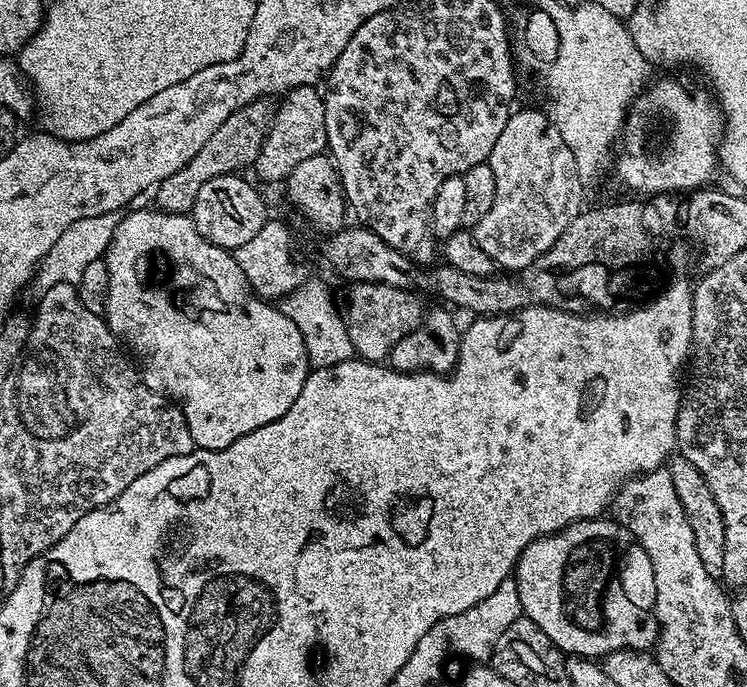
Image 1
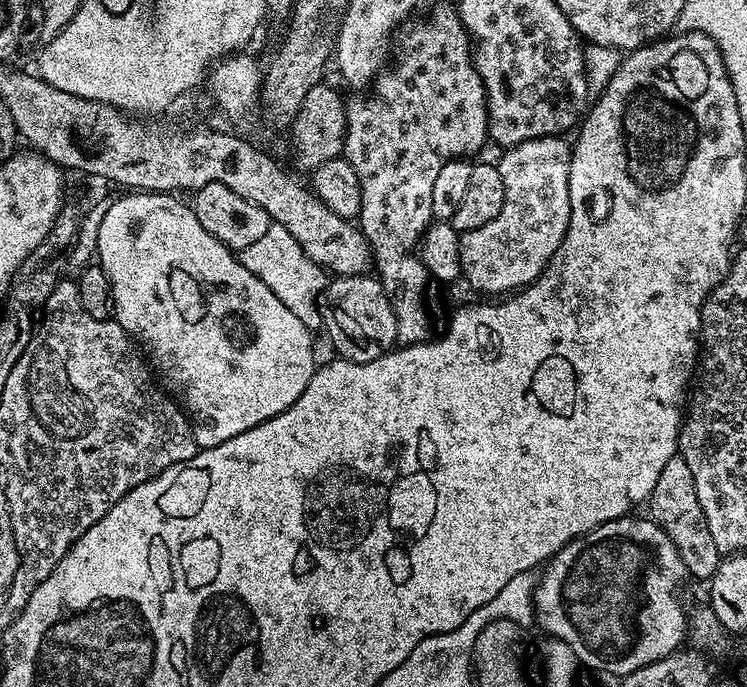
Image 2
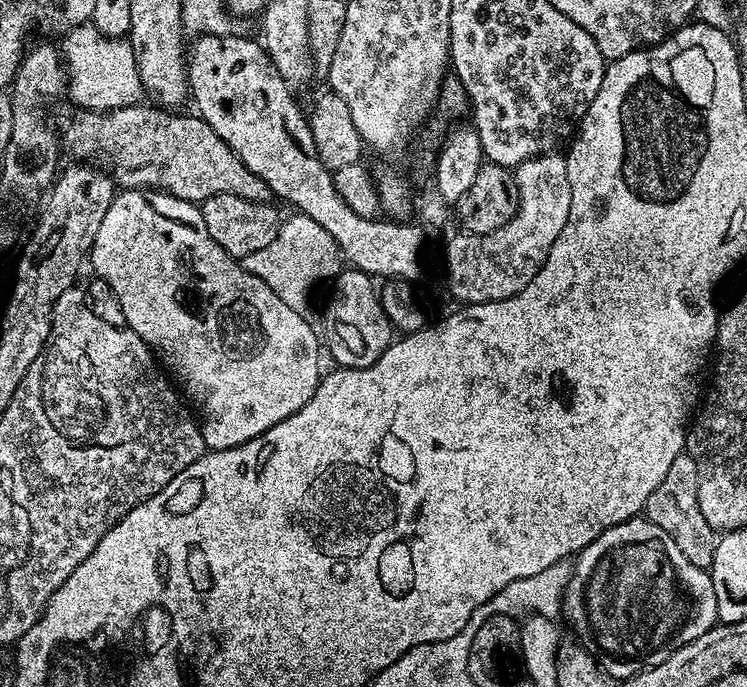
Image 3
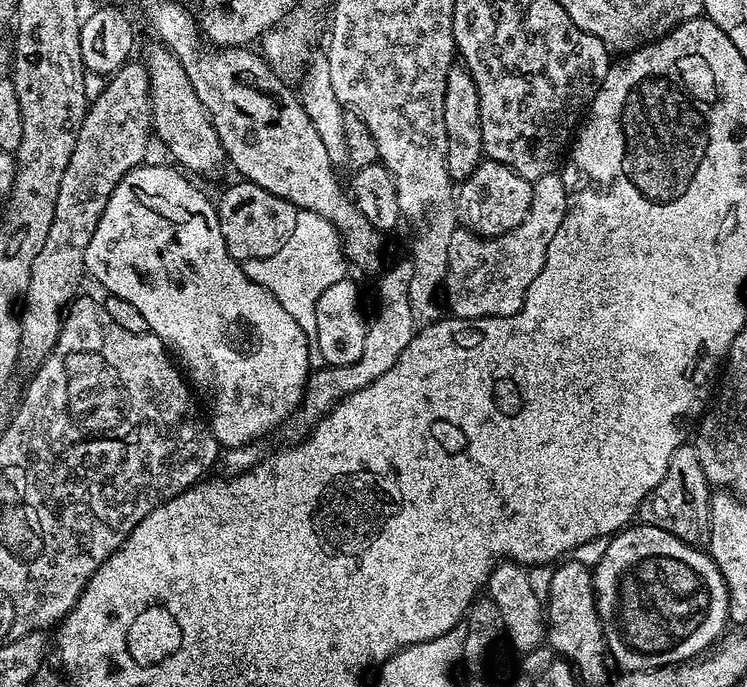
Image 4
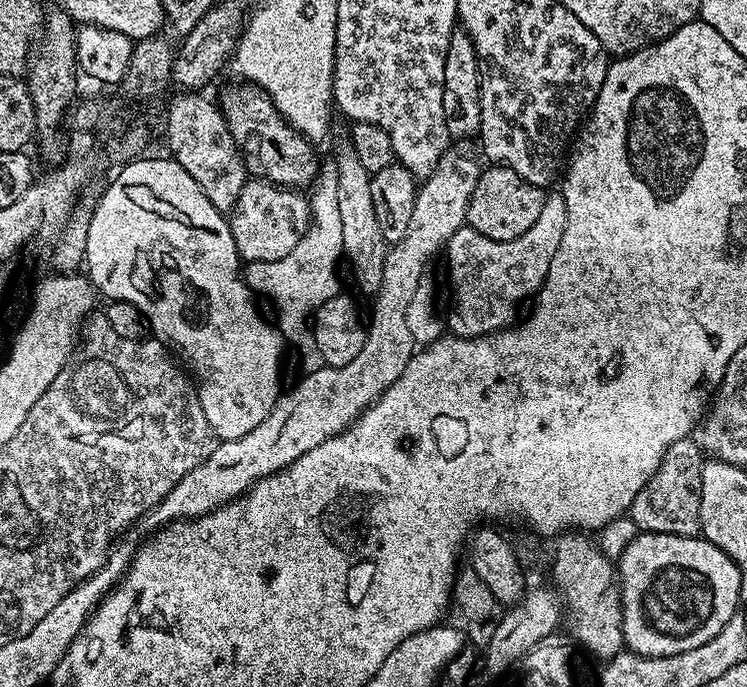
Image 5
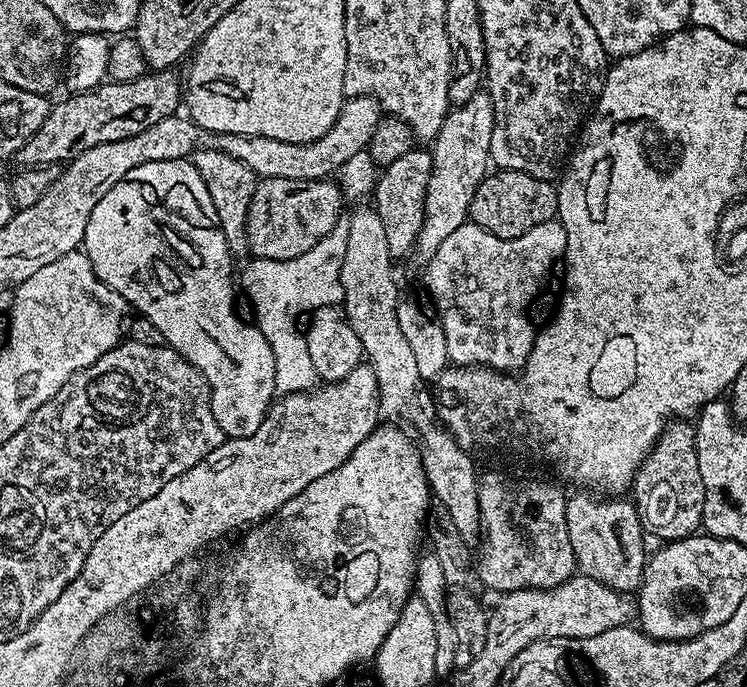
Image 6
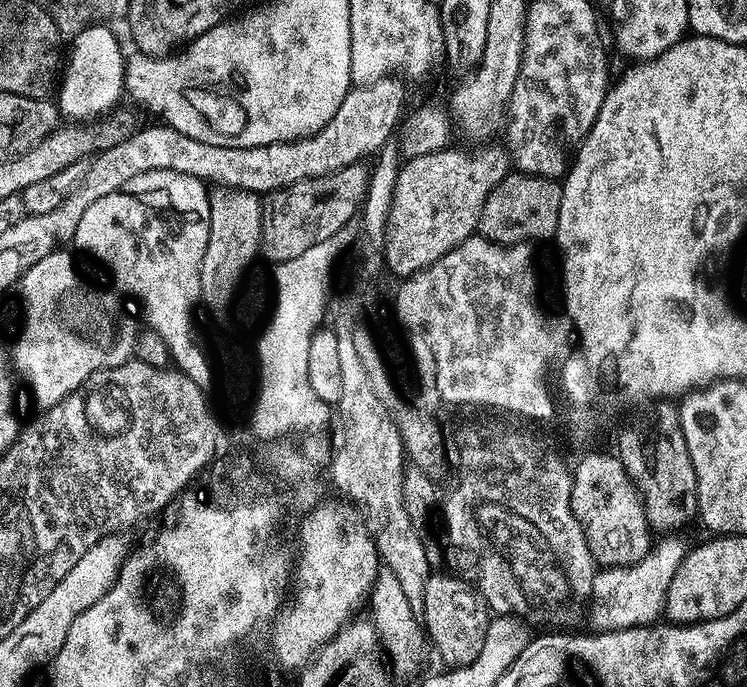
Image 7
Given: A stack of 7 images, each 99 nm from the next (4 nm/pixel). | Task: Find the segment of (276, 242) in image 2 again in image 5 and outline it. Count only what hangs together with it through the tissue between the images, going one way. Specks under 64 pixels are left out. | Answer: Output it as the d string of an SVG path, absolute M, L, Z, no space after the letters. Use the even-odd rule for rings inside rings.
M321 163L314 181L316 193L310 196L310 223L300 235L298 246L274 262L247 261L243 265L244 283L253 293L261 292L276 303L280 311L278 331L285 341L288 340L300 351L305 373L318 370L324 364L318 350L318 342L312 333L312 319L317 308L330 298L341 295L340 262L344 256L342 242L342 219L338 212L338 170L335 163Z

